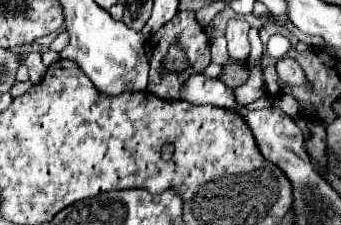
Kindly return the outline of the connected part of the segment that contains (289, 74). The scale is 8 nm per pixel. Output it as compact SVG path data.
M283 56L279 62L277 62L277 74L279 78L285 82L285 84L295 84L295 86L301 86L305 84L305 72L301 70L301 66L289 58L289 56Z

